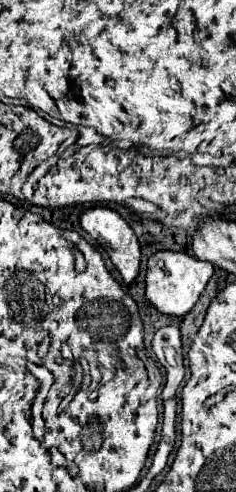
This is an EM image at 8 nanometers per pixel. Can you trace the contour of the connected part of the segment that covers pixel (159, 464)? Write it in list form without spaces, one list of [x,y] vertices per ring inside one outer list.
[[[162,449],[162,451],[158,451],[158,453],[156,453],[154,463],[152,463],[152,467],[148,469],[148,471],[150,471],[150,475],[158,475],[158,473],[166,467],[166,461],[168,461],[170,451],[172,451],[172,449]]]

